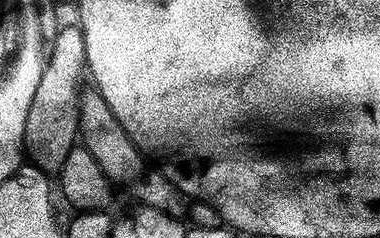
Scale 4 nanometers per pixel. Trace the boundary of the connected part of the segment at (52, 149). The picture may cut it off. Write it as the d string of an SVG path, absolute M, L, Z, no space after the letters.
M77 23L61 25L54 40L50 42L45 64L43 65L40 83L32 96L25 119L23 151L29 161L43 172L54 174L62 168L64 160L74 147L78 134L77 105L80 97L78 84L81 76L87 71L86 47L83 32Z

